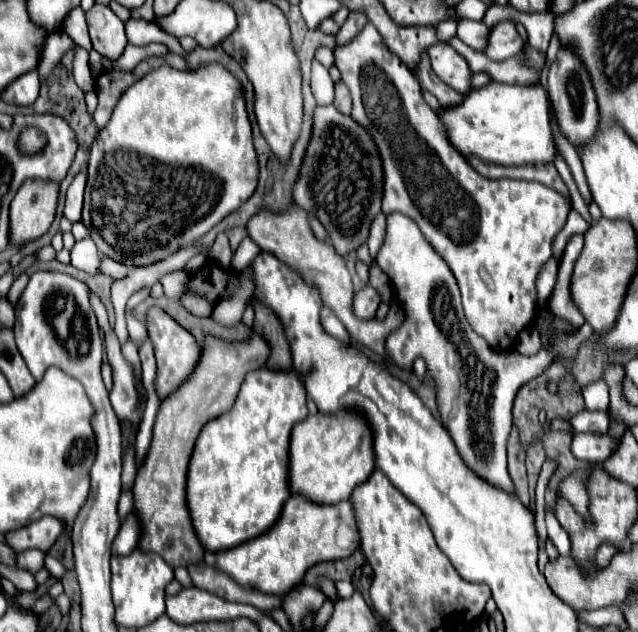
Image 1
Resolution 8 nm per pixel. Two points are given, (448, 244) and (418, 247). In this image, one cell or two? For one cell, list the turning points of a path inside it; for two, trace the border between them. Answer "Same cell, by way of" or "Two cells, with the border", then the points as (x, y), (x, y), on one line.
Two cells, with the border (386, 215), (401, 212), (418, 224), (418, 228), (426, 237), (426, 240), (442, 256), (457, 280), (461, 292), (464, 316), (467, 322)

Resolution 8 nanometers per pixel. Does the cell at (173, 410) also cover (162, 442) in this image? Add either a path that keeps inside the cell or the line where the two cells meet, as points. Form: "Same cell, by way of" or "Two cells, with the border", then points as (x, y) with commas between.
Same cell, by way of (169, 425)

